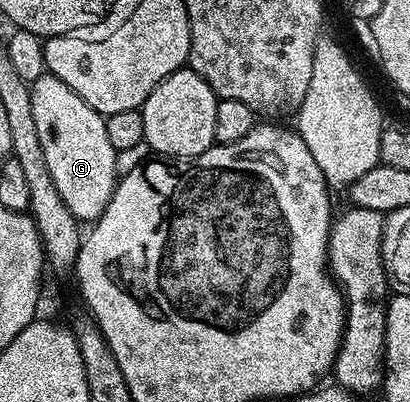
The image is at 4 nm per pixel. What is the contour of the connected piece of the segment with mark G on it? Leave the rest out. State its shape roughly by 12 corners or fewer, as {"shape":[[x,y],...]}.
{"shape":[[65,80],[30,87],[49,176],[94,223],[117,181],[107,119]]}

